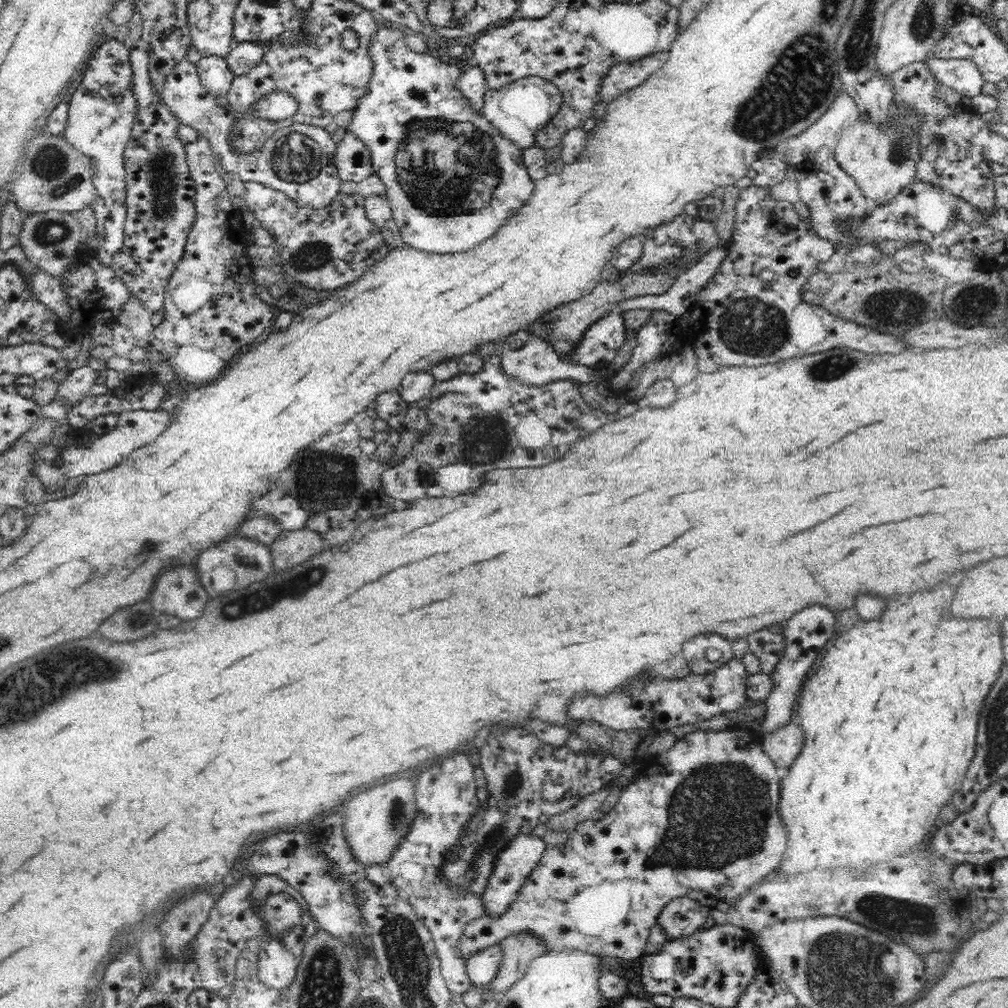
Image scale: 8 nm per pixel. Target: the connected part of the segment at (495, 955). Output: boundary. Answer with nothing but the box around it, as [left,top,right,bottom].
[464,946,500,988]

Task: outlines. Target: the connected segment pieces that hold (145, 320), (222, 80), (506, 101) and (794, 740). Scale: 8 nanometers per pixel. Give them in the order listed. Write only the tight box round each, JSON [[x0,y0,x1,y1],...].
[[118,296,155,346],[194,54,235,95],[480,75,562,153],[761,719,804,773]]

